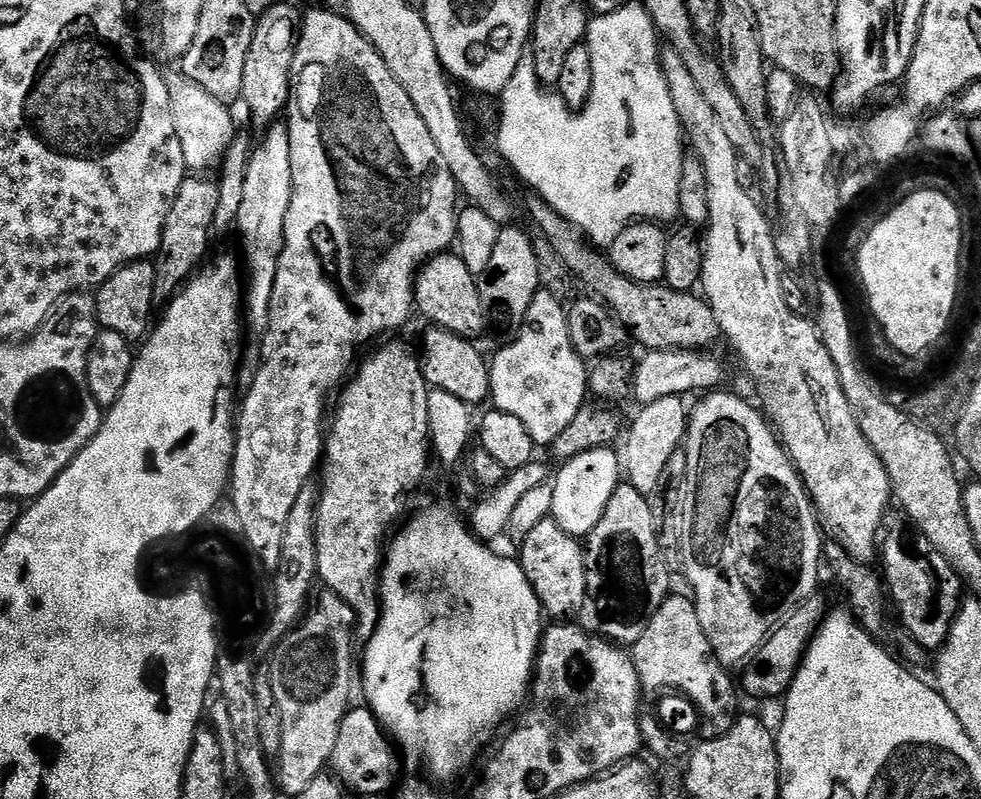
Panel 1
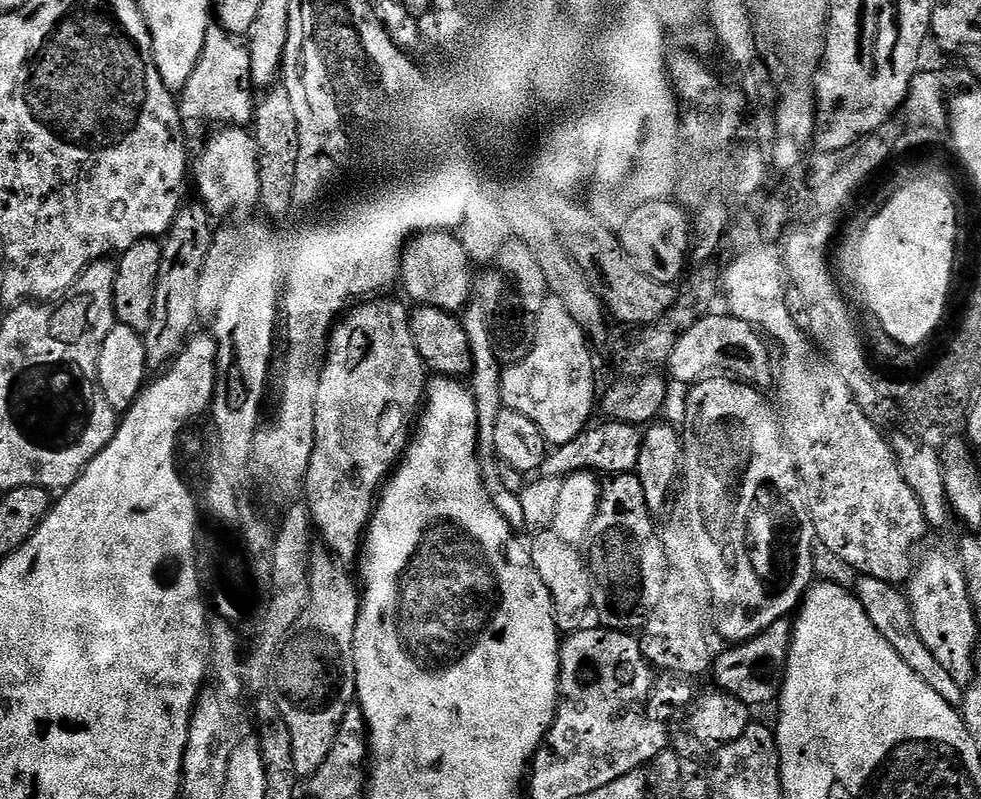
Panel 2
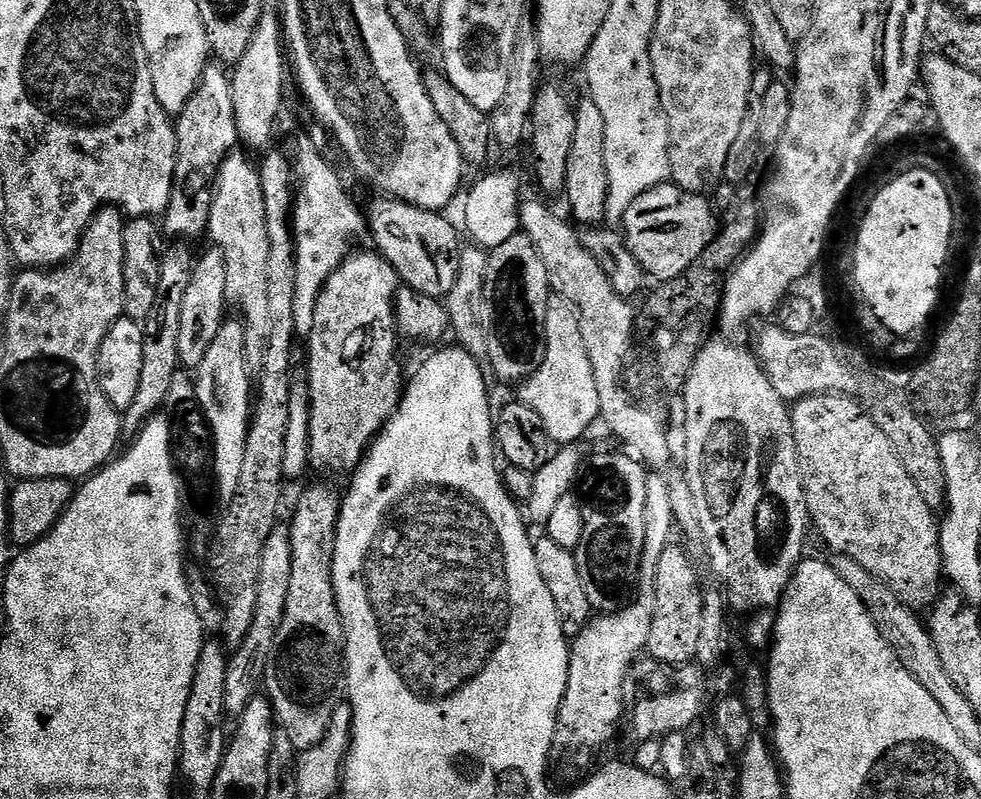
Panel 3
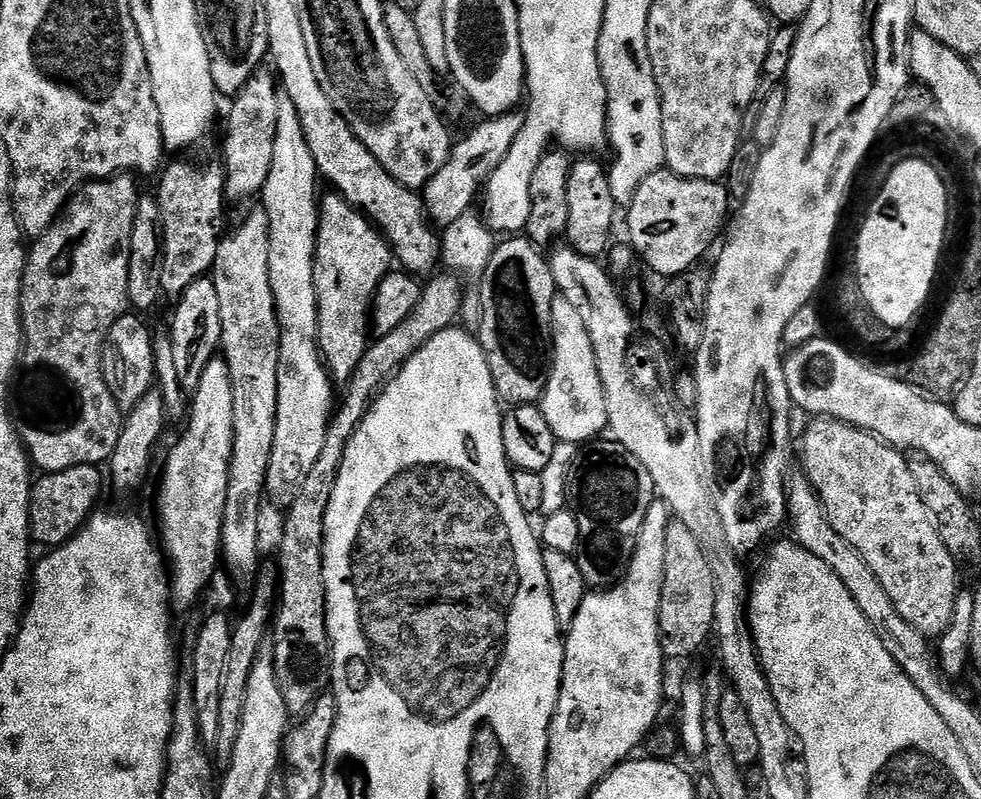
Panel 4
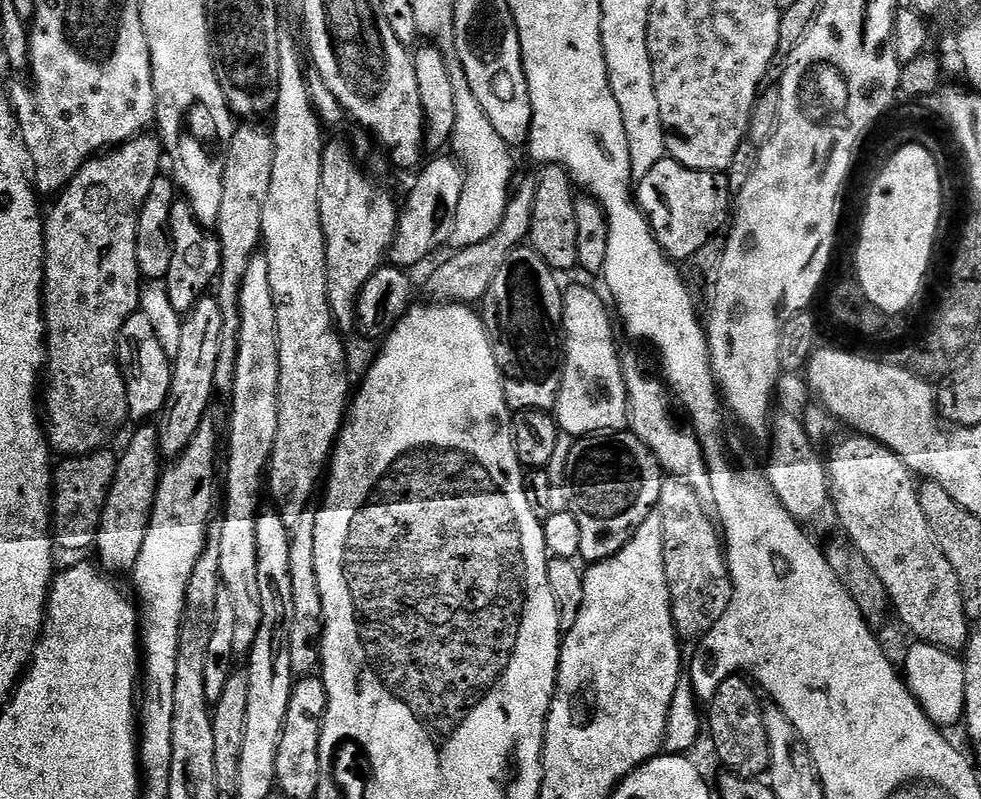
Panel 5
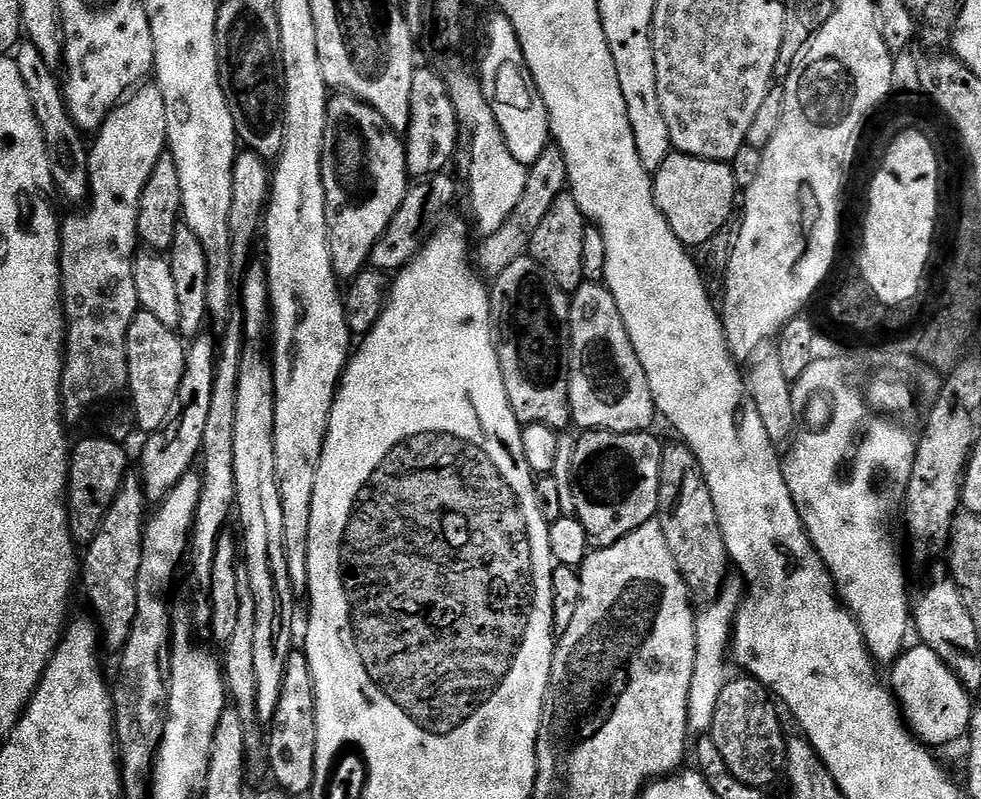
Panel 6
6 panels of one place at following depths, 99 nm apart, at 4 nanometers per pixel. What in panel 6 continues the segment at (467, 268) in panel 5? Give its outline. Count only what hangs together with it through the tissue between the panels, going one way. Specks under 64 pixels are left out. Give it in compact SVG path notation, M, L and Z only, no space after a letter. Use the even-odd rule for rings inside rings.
M555 146L545 148L538 162L534 162L528 168L526 186L522 190L522 198L518 198L518 206L514 206L514 214L510 214L510 218L506 218L506 222L502 222L502 227L494 230L494 234L483 237L477 248L475 245L474 264L481 277L495 278L502 274L502 270L506 270L506 266L510 266L510 262L518 262L518 258L526 255L530 238L534 238L534 230L538 230L542 218L550 214L554 198L562 195L567 186L568 171L560 149Z

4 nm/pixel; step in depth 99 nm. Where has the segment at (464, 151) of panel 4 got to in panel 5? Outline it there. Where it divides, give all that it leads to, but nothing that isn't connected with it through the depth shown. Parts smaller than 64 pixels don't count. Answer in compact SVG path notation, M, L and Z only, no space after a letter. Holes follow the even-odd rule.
M440 154L419 169L420 177L408 192L408 201L402 204L396 221L396 233L388 248L387 259L391 267L412 270L415 264L432 256L440 247L448 244L454 230L454 218L458 218L458 202L462 199L464 169L451 155Z

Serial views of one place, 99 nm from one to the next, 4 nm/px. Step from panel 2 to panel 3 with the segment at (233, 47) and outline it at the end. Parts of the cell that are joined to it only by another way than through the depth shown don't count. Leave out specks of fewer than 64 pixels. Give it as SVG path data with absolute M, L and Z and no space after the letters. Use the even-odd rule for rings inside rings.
M209 62L204 68L204 73L200 79L200 84L188 101L184 103L184 108L174 120L174 127L176 129L176 165L174 166L174 182L172 183L172 193L170 194L170 202L168 208L162 213L162 227L169 237L172 238L188 238L184 236L204 236L208 230L208 223L210 222L210 206L212 205L212 194L216 182L216 174L219 172L224 159L228 157L231 152L237 151L240 144L240 135L238 134L238 126L234 122L234 94L232 93L232 78L229 69L219 62Z

